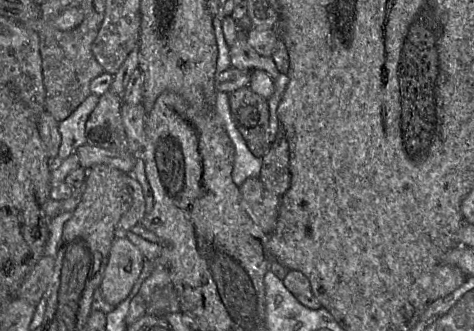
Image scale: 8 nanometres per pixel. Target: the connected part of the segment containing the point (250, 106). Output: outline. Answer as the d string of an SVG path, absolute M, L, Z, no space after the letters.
M245 86L229 94L229 103L235 125L248 148L256 157L263 158L271 146L268 100Z

